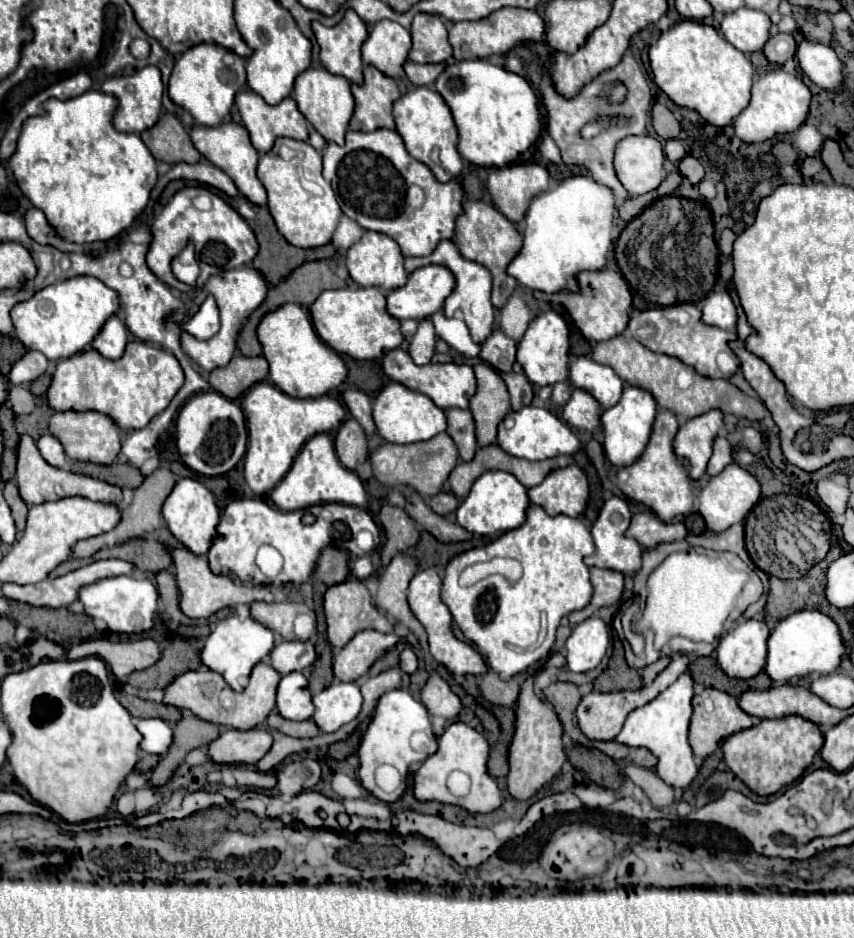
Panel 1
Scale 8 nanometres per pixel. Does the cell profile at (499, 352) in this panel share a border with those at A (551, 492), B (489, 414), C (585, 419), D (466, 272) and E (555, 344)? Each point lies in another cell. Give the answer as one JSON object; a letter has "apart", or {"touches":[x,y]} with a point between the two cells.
{"A":"apart","B":{"touches":[490,365]},"C":"apart","D":{"touches":[488,336]},"E":{"touches":[516,350]}}

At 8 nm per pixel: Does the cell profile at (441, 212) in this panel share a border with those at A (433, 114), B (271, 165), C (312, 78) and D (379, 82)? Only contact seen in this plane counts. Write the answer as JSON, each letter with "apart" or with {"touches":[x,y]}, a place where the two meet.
{"A":{"touches":[422,161]},"B":{"touches":[330,183]},"C":{"touches":[337,143]},"D":{"touches":[372,130]}}

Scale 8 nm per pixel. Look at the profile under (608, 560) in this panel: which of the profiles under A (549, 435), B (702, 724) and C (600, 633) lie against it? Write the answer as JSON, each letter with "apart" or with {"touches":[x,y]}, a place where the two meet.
{"A":"apart","B":"apart","C":"apart"}

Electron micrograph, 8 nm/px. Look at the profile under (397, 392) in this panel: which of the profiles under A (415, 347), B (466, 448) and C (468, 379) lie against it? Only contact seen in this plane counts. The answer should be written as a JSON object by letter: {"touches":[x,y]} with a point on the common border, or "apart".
{"A":"apart","B":{"touches":[446,421]},"C":{"touches":[420,393]}}

